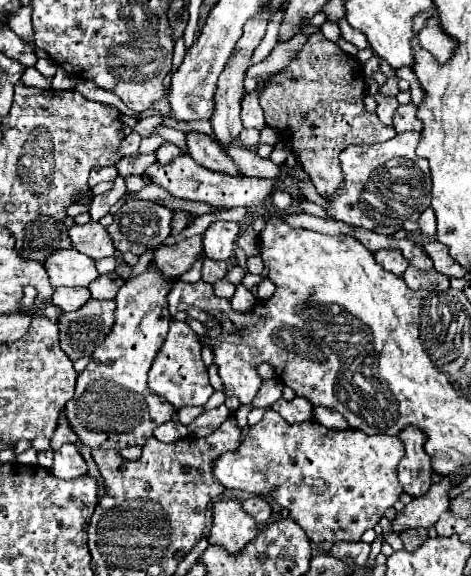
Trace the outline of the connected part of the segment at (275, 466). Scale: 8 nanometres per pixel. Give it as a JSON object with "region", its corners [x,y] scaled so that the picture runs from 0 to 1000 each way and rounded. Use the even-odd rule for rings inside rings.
{"region":[[[565,712],[561,726],[527,743],[505,781],[471,785],[454,799],[450,823],[471,844],[488,851],[501,847],[548,861],[577,861],[599,882],[616,889],[616,899],[645,917],[650,931],[671,948],[679,948],[688,958],[701,958],[713,941],[764,941],[769,927],[803,910],[820,882],[849,868],[858,858],[845,837],[845,802],[854,799],[854,788],[858,774],[845,757],[781,757],[752,743],[718,750],[696,747],[667,729],[611,736],[582,712]]]}

